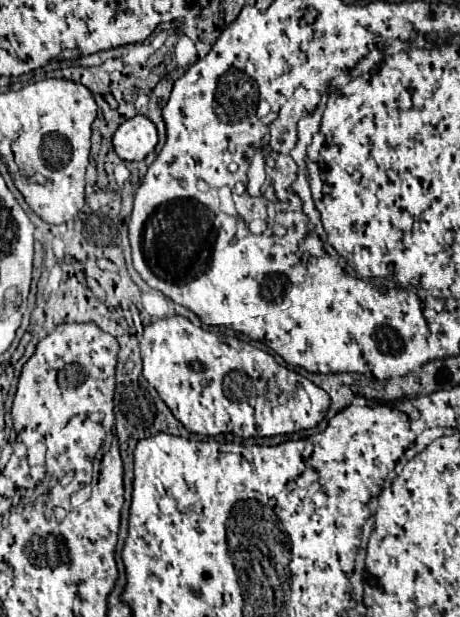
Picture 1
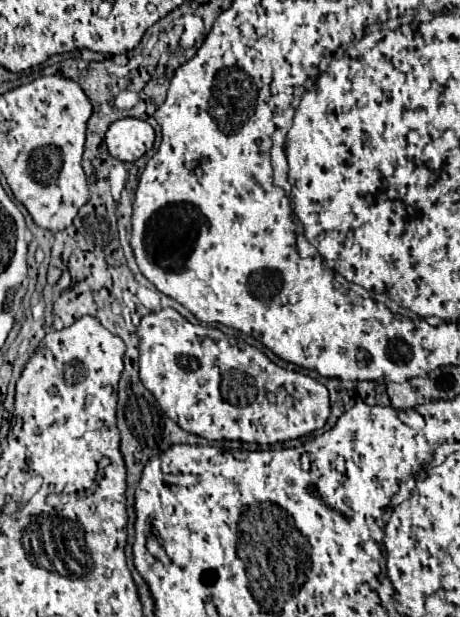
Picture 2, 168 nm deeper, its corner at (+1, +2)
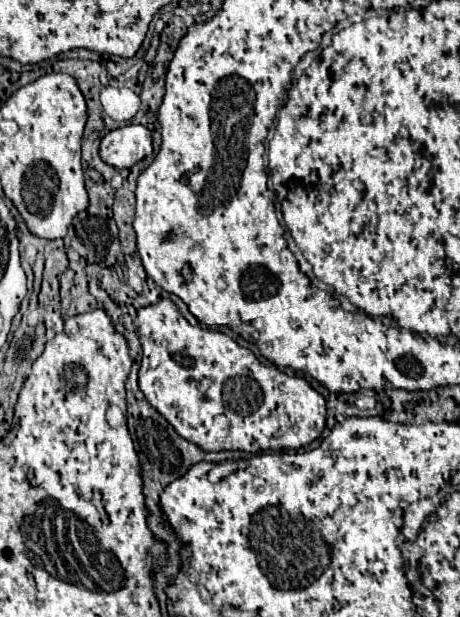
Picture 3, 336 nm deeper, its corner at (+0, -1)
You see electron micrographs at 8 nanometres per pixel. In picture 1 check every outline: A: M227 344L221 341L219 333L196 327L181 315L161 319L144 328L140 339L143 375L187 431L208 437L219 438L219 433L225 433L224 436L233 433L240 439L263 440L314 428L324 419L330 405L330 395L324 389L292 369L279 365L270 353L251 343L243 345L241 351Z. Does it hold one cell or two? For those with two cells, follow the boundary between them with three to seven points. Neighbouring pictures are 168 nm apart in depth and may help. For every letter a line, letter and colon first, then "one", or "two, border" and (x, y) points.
A: one

